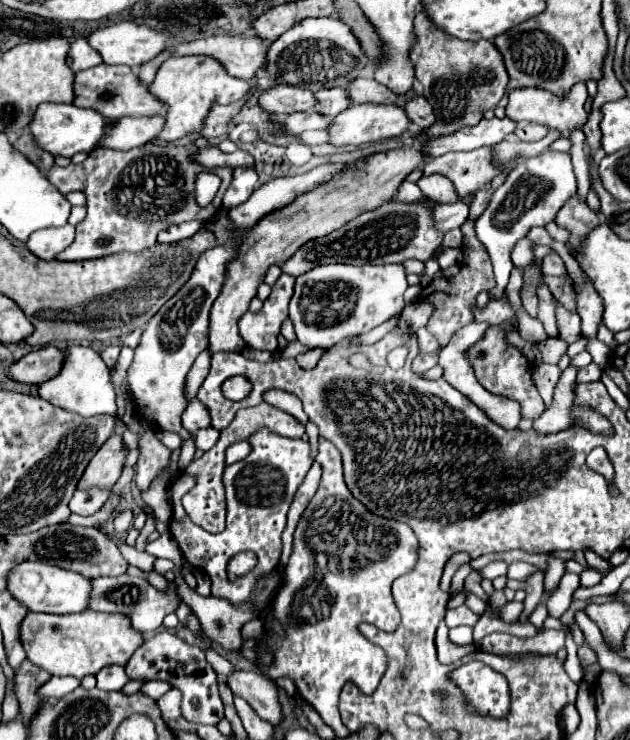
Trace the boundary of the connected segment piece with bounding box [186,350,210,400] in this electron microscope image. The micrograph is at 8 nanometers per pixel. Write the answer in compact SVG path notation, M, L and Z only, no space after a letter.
M204 350L192 364L192 370L188 372L188 378L186 378L186 398L190 400L192 396L196 396L198 392L198 386L204 382L206 374L210 370L210 350Z

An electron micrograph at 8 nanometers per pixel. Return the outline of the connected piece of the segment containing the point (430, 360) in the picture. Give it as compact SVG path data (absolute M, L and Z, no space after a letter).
M430 352L430 354L422 354L418 356L414 362L412 362L412 370L416 374L424 374L426 370L430 370L432 366L438 364L438 354L436 352Z

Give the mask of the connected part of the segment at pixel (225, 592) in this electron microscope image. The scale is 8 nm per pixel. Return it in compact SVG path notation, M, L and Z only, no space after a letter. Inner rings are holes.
M260 428L252 438L252 454L232 466L226 466L224 470L224 488L226 488L226 504L228 504L228 514L226 514L226 530L220 534L210 534L204 528L196 526L184 512L180 500L186 492L194 488L194 478L188 478L180 474L174 480L172 486L172 510L174 518L170 524L170 532L174 540L178 542L184 558L188 564L204 574L210 576L212 580L212 596L216 598L226 598L230 604L240 606L256 590L256 584L262 578L268 578L280 562L282 554L282 532L286 528L286 514L292 504L292 498L306 478L312 460L310 460L310 444L298 438L280 438L278 434L272 434L270 430ZM242 550L252 550L258 556L256 568L238 578L236 582L224 582L226 576L226 562L242 552Z

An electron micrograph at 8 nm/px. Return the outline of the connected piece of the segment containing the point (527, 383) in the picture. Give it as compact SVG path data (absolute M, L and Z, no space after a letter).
M490 326L484 336L480 338L480 342L476 342L474 346L468 348L468 358L470 364L474 368L474 374L478 378L478 382L492 394L498 396L508 396L520 402L522 406L522 418L538 418L544 412L544 402L532 382L532 366L530 362L520 354L518 348L508 346L504 342L504 330L506 326Z

